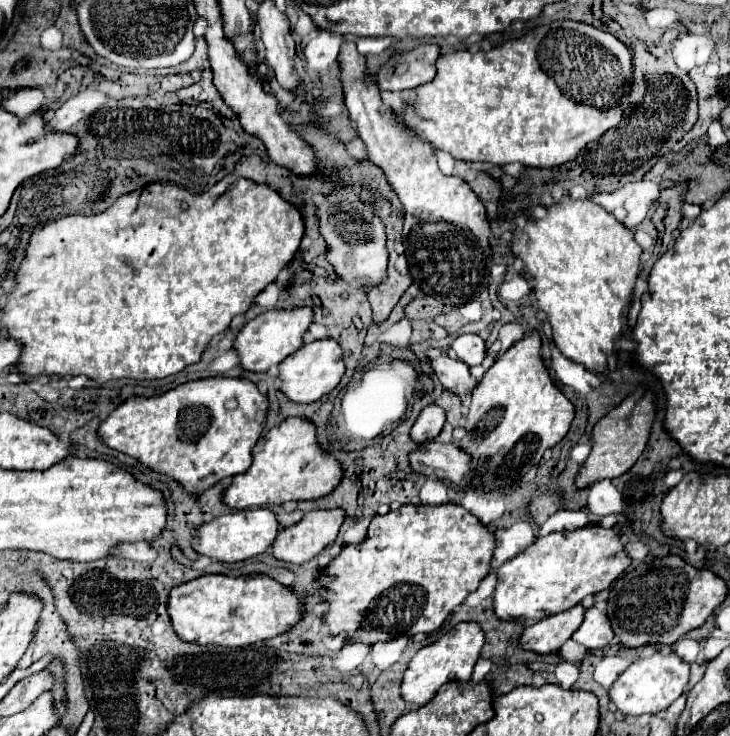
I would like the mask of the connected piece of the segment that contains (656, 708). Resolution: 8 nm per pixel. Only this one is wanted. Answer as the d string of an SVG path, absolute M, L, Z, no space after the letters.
M656 652L650 658L638 658L634 664L626 668L626 672L612 684L610 698L616 704L616 708L624 714L656 714L666 710L684 690L690 678L690 666L674 652L662 654Z

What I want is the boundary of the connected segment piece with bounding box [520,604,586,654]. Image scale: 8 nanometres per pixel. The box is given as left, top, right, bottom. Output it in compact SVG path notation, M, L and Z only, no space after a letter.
M576 604L574 608L542 618L528 626L520 636L520 646L538 654L550 654L562 648L562 644L576 632L584 618L584 606Z

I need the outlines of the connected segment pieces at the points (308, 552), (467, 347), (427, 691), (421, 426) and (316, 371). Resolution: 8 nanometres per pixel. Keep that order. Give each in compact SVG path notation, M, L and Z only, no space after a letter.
M342 508L306 512L298 524L278 534L272 544L272 554L292 564L304 564L336 540L344 518L346 512Z
M460 334L460 336L452 342L450 352L452 352L456 358L460 358L462 362L466 362L470 368L482 364L484 358L486 358L484 340L482 340L478 334Z
M476 622L456 624L440 640L420 648L418 654L410 660L408 670L404 672L404 680L402 680L402 698L418 708L418 706L428 704L436 696L438 688L452 680L452 674L460 682L468 682L468 678L472 676L474 664L480 658L482 646L484 646L484 632L480 630L480 626L476 626Z
M436 404L426 406L426 408L420 412L418 420L414 422L412 432L410 432L410 438L412 438L418 446L422 446L422 444L434 440L434 438L442 432L444 420L446 420L446 416L444 416L444 410L442 410L440 406L436 406Z
M334 338L312 340L304 342L300 350L296 350L284 362L280 362L280 378L282 378L280 390L292 402L316 402L322 396L330 394L340 384L344 374L346 374L346 364L344 364L342 346Z

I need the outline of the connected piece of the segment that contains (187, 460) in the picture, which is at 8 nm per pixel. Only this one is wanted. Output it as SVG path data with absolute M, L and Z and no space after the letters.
M204 378L180 384L160 396L132 396L122 402L98 428L100 438L114 450L124 452L156 472L180 482L188 492L200 494L218 480L240 474L252 464L252 448L258 442L268 414L268 398L246 378Z

